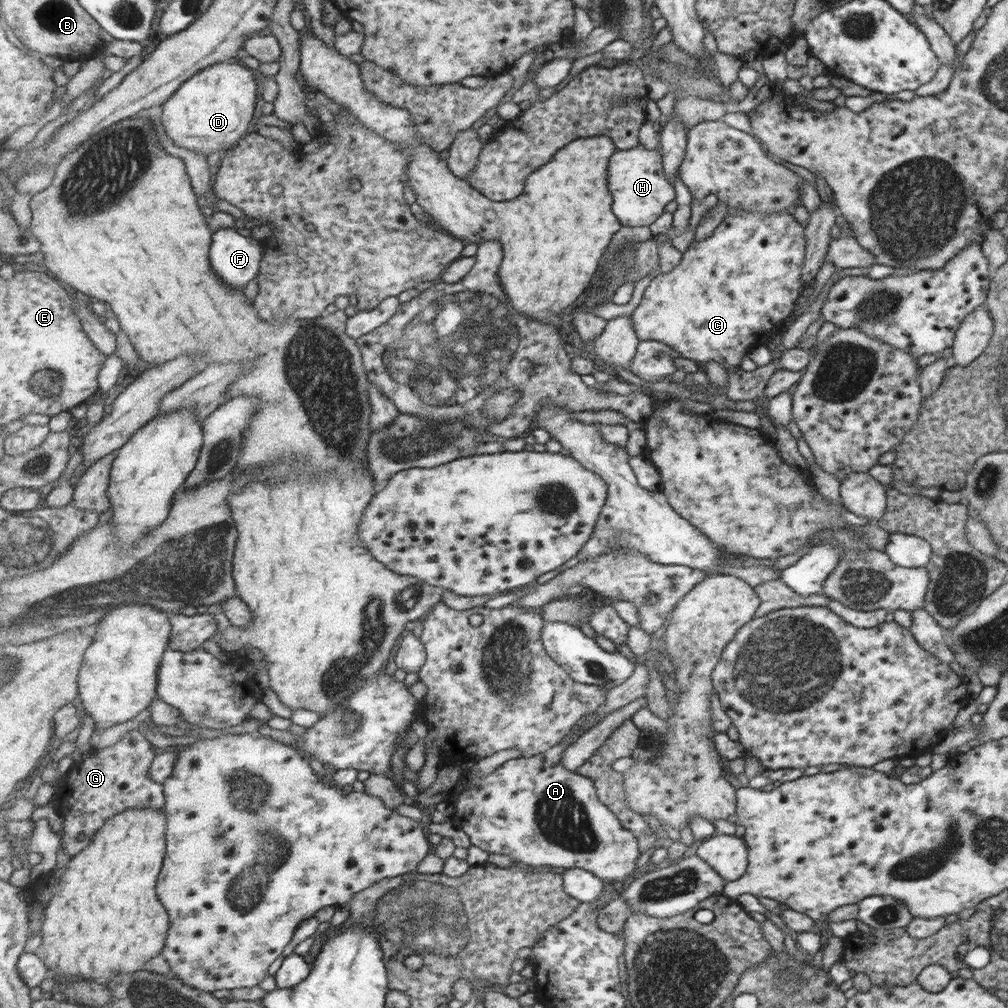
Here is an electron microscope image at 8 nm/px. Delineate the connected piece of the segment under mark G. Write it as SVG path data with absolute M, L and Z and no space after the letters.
M133 729L113 742L112 746L93 749L92 753L91 757L74 762L66 775L56 783L54 798L57 798L57 810L61 798L70 806L70 811L65 812L65 834L62 838L64 852L70 858L76 857L85 851L89 844L93 844L97 832L104 827L108 818L127 809L153 807L159 810L166 805L164 784L150 775L150 768L159 750L147 740L145 734Z

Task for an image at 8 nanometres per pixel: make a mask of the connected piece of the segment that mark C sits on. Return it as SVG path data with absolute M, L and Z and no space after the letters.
M734 207L732 214L725 216L711 235L699 241L693 239L671 272L659 273L649 282L639 304L630 313L637 340L662 342L679 353L680 358L703 366L713 361L725 372L739 369L739 360L761 338L757 330L767 330L767 336L771 337L794 309L799 296L799 274L793 272L799 272L804 248L803 227L793 220L793 215L746 212Z

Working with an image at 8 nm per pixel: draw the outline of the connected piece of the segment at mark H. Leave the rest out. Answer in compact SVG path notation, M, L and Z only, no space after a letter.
M642 144L625 151L615 151L609 160L609 186L613 190L613 214L621 220L621 226L649 226L663 212L667 202L674 199L673 184L664 175L663 152L647 150Z

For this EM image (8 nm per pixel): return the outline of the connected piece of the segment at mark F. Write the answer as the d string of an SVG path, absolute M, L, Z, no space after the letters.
M221 227L212 234L212 268L228 285L242 290L263 267L264 249L264 240Z

